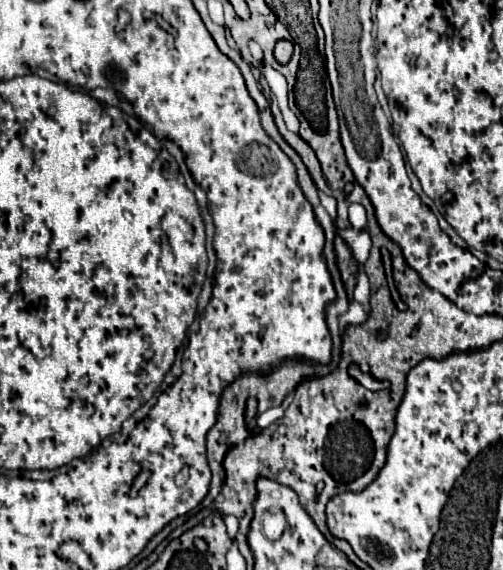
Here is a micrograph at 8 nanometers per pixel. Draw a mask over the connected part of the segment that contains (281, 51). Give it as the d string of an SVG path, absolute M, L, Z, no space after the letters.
M280 40L276 44L276 48L274 48L274 56L276 56L276 60L280 64L286 64L290 60L290 56L292 56L292 50L294 50L294 44L290 40Z

